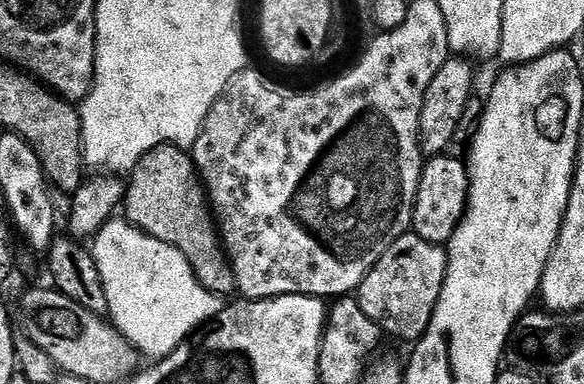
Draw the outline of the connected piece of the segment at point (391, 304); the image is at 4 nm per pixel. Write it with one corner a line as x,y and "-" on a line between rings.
413,232
403,234
392,246
387,249
385,256
377,260
377,264
365,276
363,283
359,285
357,297
361,304
361,312
369,316
379,325
384,335
392,334
395,338
404,338
408,344
414,344
423,337
423,333
429,328
433,312
437,308
437,300
441,296
441,288
445,284
447,275
447,252
443,246
433,244
429,240
421,240

